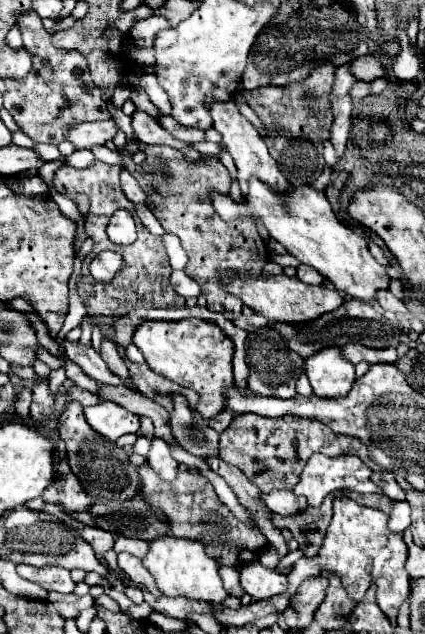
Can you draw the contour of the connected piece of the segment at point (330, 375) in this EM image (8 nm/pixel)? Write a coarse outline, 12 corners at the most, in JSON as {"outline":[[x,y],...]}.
{"outline":[[339,348],[307,358],[305,374],[317,396],[341,398],[355,366]]}

